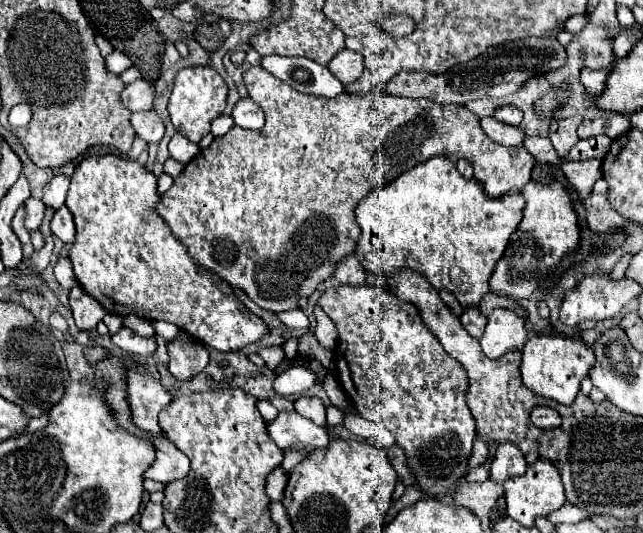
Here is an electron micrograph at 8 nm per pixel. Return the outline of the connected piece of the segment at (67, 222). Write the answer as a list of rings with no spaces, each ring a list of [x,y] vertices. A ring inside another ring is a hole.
[[[65,205],[61,209],[57,209],[55,217],[51,219],[51,233],[57,239],[61,239],[65,245],[73,245],[75,225],[73,225],[73,215],[69,213],[69,209]]]

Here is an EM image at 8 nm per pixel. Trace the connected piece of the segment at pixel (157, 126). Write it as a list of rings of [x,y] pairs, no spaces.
[[[153,111],[133,113],[131,115],[131,125],[135,127],[137,137],[145,139],[147,143],[159,143],[161,137],[165,135],[165,125],[163,125],[161,117]]]

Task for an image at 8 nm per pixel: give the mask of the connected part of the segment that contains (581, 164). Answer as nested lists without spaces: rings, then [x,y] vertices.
[[[597,159],[565,161],[565,163],[561,163],[561,171],[565,173],[567,181],[577,189],[579,197],[585,199],[587,193],[591,193],[593,183],[601,177],[601,161],[597,161]]]

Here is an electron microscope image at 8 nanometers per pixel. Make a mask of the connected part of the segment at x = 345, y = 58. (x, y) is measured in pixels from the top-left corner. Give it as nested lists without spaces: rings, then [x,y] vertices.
[[[343,49],[331,59],[329,69],[335,73],[335,77],[341,83],[353,83],[353,81],[357,81],[357,77],[361,77],[361,73],[365,69],[365,61],[359,53]]]

